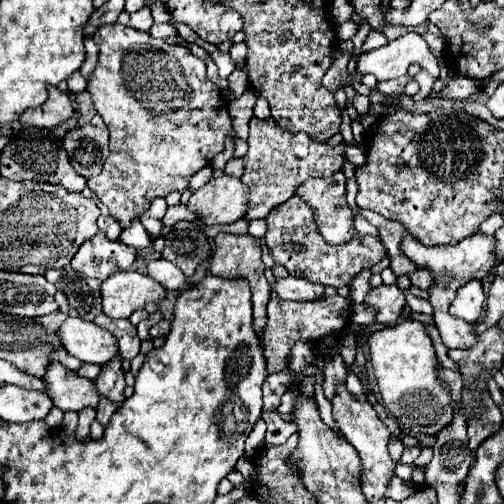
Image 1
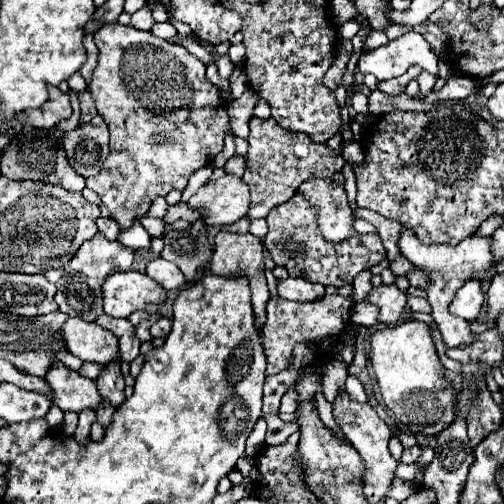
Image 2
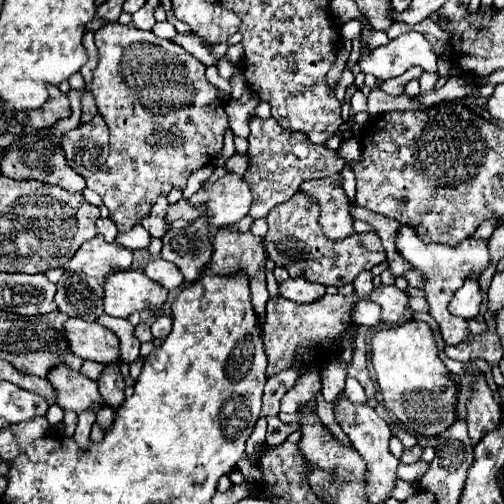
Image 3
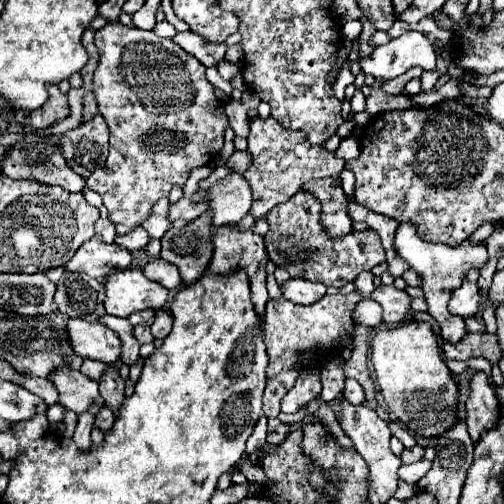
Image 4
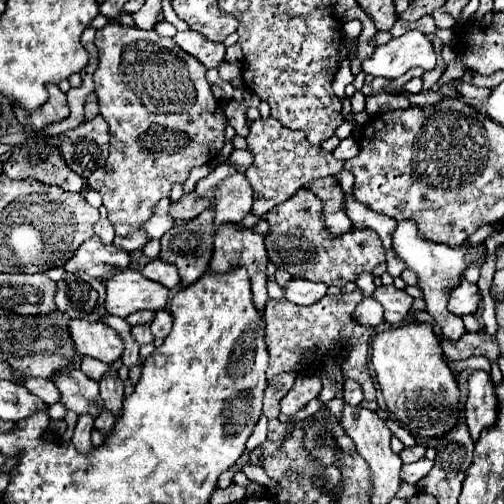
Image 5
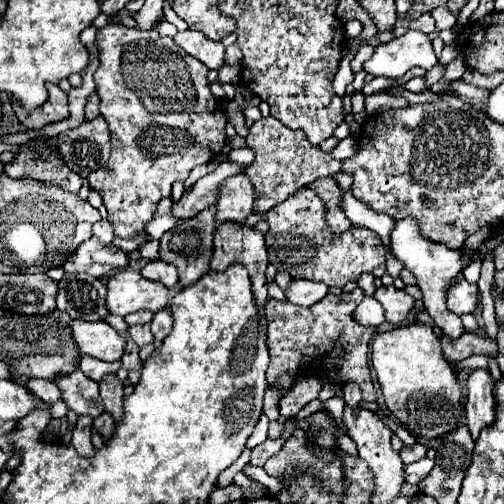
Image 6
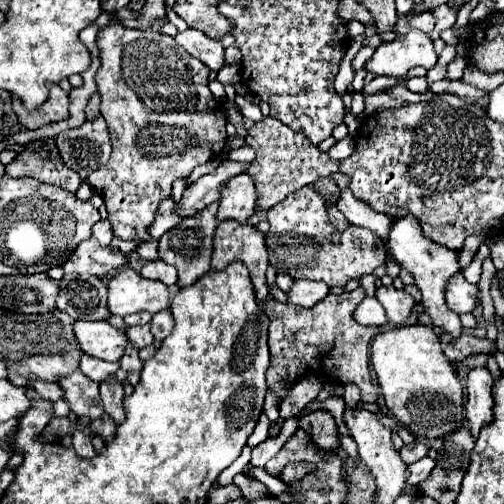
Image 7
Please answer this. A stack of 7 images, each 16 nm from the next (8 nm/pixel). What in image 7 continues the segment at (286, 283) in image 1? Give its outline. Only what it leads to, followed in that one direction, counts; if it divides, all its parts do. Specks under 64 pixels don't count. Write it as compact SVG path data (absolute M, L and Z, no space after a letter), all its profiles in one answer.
M294 280L290 290L286 292L288 300L296 306L310 308L316 302L324 300L328 294L328 286L322 282L310 282L310 280Z

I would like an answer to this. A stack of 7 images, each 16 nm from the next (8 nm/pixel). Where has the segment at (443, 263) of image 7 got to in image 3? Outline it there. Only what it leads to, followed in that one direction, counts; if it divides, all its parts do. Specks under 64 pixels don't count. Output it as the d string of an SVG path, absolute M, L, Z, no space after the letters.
M402 226L400 232L398 232L398 240L396 240L396 246L400 250L400 254L412 264L414 270L420 270L424 276L426 276L426 300L430 304L430 314L432 318L438 322L438 328L440 328L440 334L444 338L444 342L448 346L458 346L462 342L468 342L470 340L470 330L468 330L468 322L464 318L456 318L452 316L446 306L450 304L452 296L454 296L454 290L470 278L470 274L478 274L482 276L482 272L488 268L490 264L490 254L488 254L488 240L478 240L478 238L466 238L462 240L456 248L454 246L444 246L444 244L424 244L416 232L412 228L406 228Z

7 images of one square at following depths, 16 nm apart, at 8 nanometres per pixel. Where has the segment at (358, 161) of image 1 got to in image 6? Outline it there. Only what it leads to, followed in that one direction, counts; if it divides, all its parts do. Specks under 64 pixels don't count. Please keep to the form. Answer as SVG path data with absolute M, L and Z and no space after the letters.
M352 136L344 138L338 142L338 146L332 150L332 154L338 158L338 160L346 160L346 158L352 158L356 154L356 140Z

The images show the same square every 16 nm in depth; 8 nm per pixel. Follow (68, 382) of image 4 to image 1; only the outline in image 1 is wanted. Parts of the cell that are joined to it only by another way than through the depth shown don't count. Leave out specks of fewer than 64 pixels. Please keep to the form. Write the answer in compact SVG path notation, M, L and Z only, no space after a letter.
M52 362L42 376L44 384L48 384L48 394L56 408L66 410L82 410L86 406L98 406L98 392L92 380L80 378L76 372L64 368L60 362Z

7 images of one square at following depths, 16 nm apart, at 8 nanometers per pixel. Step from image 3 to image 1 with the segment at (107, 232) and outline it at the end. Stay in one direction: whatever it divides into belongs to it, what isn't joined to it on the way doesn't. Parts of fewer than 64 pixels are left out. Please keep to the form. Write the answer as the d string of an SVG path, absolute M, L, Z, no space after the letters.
M100 216L98 218L98 226L100 226L100 230L106 232L108 240L118 240L118 236L122 234L120 222L114 216Z

